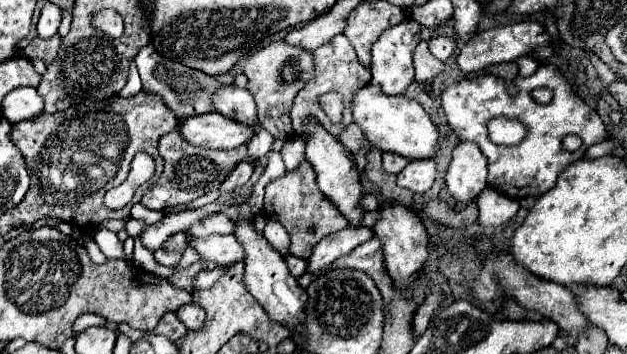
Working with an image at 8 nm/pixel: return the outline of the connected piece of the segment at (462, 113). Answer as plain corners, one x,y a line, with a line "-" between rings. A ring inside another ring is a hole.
541,64
531,76
523,78
523,76
517,76
513,80
515,86
519,86
519,94
515,98
511,98
505,90
505,80
503,78
497,78
493,74
479,74
477,78
463,78
461,82
453,82
451,86
447,86
443,90
443,96
441,96
441,106
447,114
447,124
455,130
455,134
461,138
461,140
469,140
469,142
475,142
479,144
479,148
483,150
483,154
487,156
489,160
489,178
487,178
487,186
509,196
509,198
525,198
525,196
541,196
545,194
547,190
551,190
557,182
557,176
561,174
561,170
565,166
569,166
571,162
579,160
585,156
587,148
597,144
597,142
603,142
605,140
605,124
601,122
599,114
589,108
577,94
575,90
571,88
571,84
565,80
565,76
553,66
553,64
-
535,88
549,88
553,92
553,100
549,104
539,104
531,98
531,92
-
497,116
507,116
507,118
515,118
519,120
525,128
527,128
527,134
525,138
515,144
515,146
499,146
499,144
493,144
487,136
487,122
491,118
497,118
-
567,134
577,134
581,140
583,140
583,146
575,152
567,152
561,148
561,140
563,136

